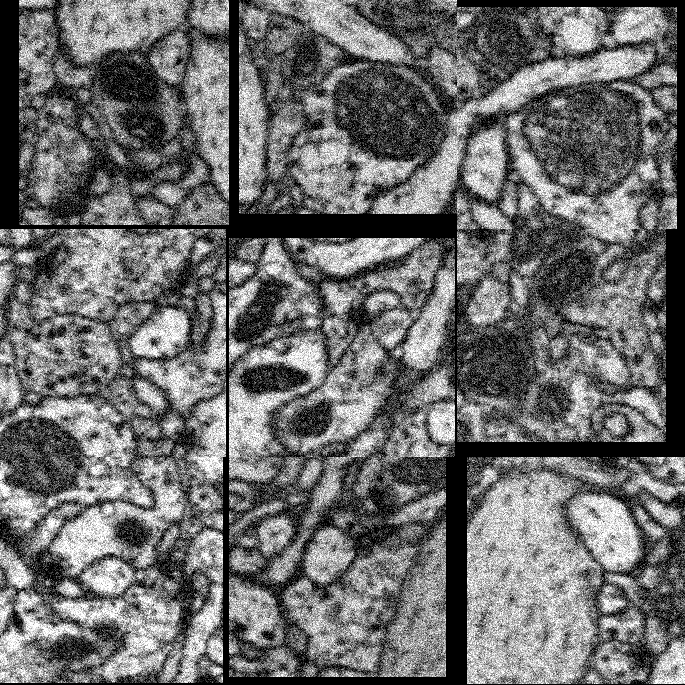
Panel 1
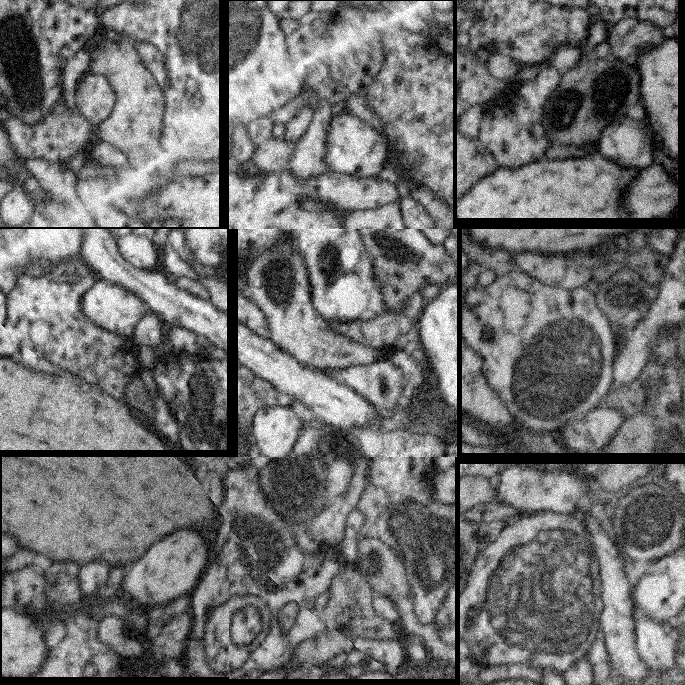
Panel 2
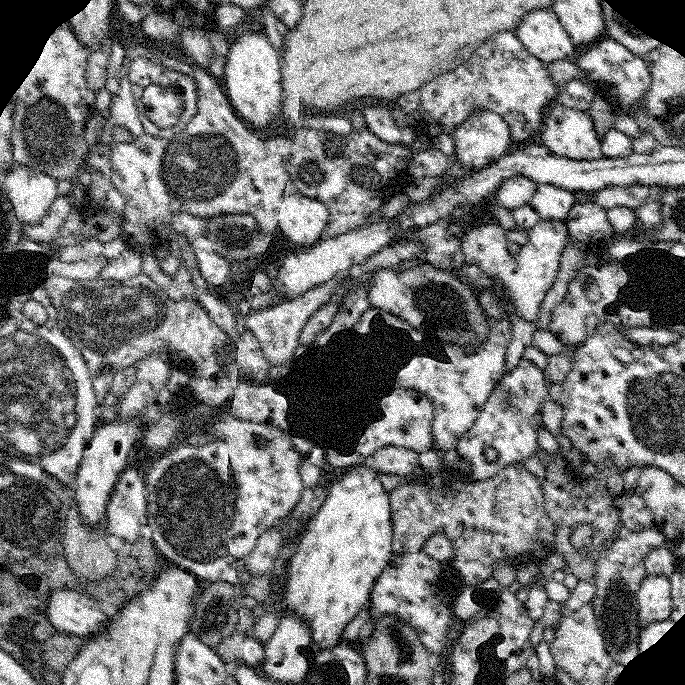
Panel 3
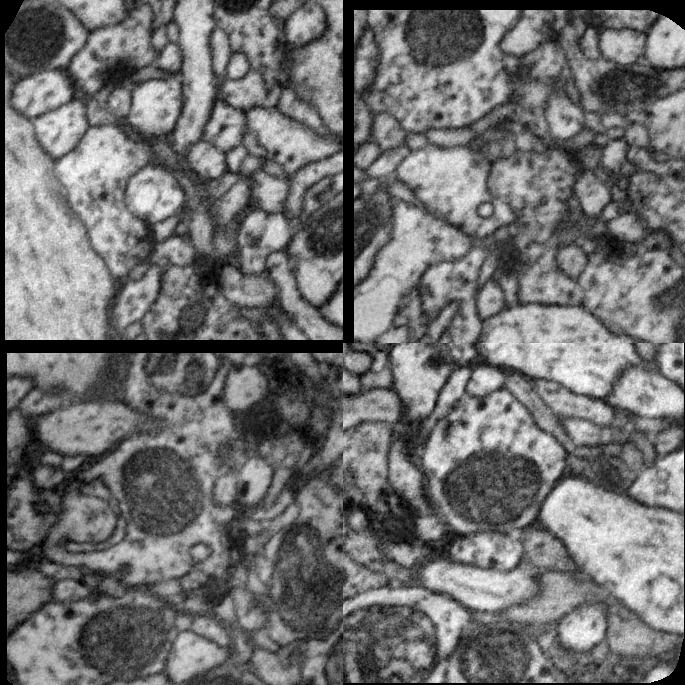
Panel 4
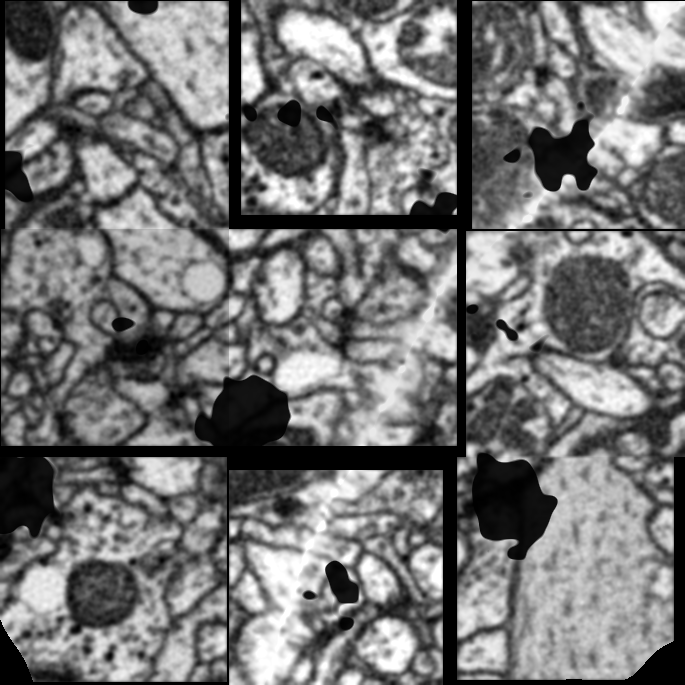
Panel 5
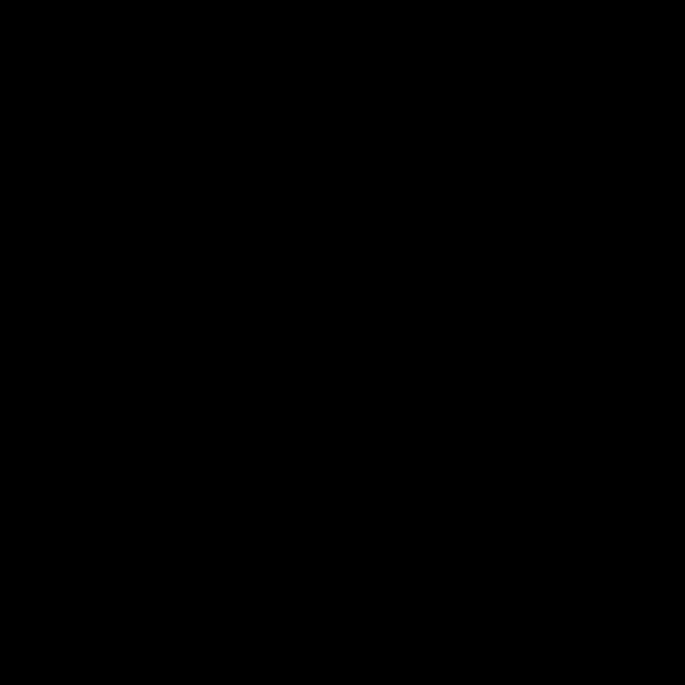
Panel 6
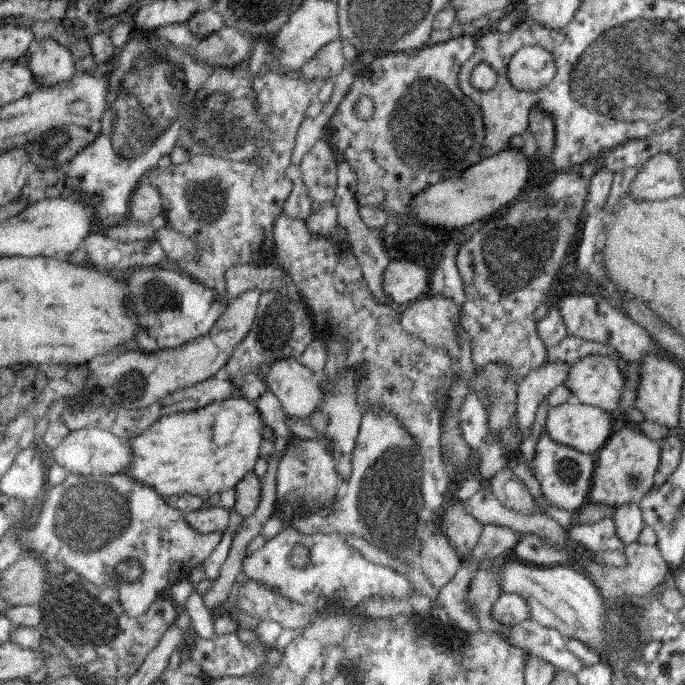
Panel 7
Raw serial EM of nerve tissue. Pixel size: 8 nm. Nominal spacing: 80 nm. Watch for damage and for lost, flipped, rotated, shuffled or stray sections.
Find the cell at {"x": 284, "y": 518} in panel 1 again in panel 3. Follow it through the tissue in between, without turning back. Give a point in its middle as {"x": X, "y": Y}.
{"x": 513, "y": 192}

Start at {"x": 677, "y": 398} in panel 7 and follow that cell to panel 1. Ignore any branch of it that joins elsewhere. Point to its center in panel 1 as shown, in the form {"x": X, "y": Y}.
{"x": 346, "y": 625}

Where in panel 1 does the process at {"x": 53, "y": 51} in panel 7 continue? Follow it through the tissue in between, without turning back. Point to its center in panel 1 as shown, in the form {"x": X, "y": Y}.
{"x": 638, "y": 21}

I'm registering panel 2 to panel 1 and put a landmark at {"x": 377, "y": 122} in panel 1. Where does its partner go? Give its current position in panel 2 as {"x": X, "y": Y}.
{"x": 550, "y": 360}

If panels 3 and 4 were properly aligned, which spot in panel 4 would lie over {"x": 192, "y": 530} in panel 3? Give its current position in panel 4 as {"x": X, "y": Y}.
{"x": 512, "y": 492}

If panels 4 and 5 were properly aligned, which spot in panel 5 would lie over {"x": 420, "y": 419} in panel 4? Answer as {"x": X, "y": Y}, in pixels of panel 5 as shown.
{"x": 306, "y": 233}

